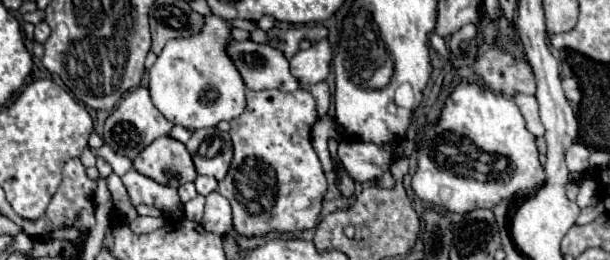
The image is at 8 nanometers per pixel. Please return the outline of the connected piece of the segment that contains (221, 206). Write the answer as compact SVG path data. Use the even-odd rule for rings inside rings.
M209 193L205 197L205 215L203 215L201 223L207 231L217 233L217 235L227 235L233 229L231 207L223 195Z

